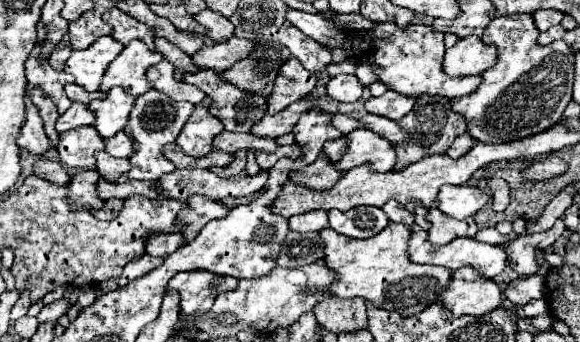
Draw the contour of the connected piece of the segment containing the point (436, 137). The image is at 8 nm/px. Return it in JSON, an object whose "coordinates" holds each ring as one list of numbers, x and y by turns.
{"coordinates":[[421,95,415,101,415,107,401,119,401,125,409,131,413,131,413,143,399,143,397,145,397,165,405,167,405,163,415,163,421,159,421,155,433,155,433,153,445,153,447,147,453,143,453,139,467,131,467,121,461,113,451,109,451,99,445,99,441,95]]}

